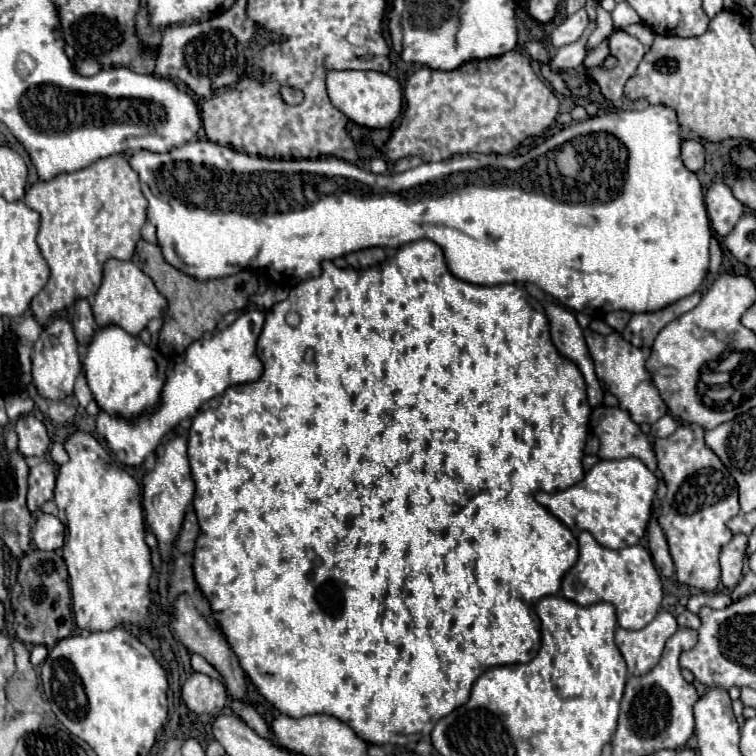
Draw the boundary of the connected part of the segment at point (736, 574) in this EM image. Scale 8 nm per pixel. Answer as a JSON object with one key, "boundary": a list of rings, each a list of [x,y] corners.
{"boundary":[[[745,534],[733,536],[733,540],[723,546],[721,550],[721,582],[727,588],[737,586],[737,580],[741,578],[741,566],[745,560],[745,550],[747,550],[749,538]]]}

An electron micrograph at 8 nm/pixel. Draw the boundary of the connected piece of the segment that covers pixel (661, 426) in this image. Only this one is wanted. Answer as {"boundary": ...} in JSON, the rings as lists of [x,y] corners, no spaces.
{"boundary":[[[665,414],[661,420],[657,420],[657,422],[651,426],[651,432],[653,432],[653,436],[657,436],[657,438],[665,438],[665,436],[673,434],[675,428],[677,428],[677,422],[673,420],[673,416],[671,416],[671,414]]]}

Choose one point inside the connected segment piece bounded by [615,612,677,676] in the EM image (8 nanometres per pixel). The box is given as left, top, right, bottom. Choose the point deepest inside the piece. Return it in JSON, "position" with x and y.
{"position":[641,649]}

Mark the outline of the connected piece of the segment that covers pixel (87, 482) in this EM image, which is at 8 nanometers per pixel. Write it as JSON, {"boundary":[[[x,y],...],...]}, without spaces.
{"boundary":[[[77,430],[63,442],[69,460],[59,466],[55,482],[55,502],[59,520],[65,524],[63,560],[69,570],[69,584],[73,596],[73,616],[81,630],[111,630],[119,624],[137,624],[147,628],[149,622],[149,578],[151,578],[151,552],[145,544],[145,520],[139,500],[137,482],[115,464],[111,454],[89,434]]]}

